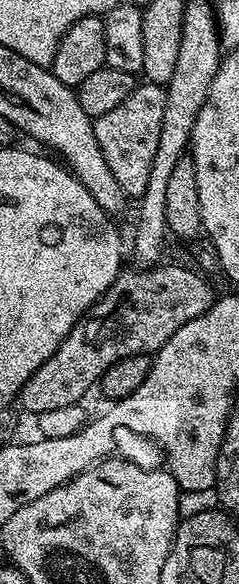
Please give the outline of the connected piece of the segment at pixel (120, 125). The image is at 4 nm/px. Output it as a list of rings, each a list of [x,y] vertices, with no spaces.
[[[152,83],[138,84],[136,89],[114,107],[107,115],[99,115],[93,122],[95,139],[111,175],[119,187],[123,187],[126,198],[139,199],[147,191],[151,176],[151,163],[155,163],[155,150],[159,147],[159,127],[163,127],[163,107],[165,106],[165,89]]]

